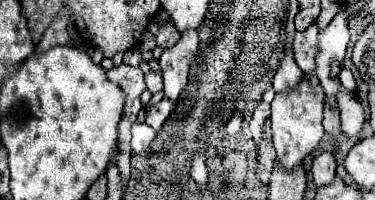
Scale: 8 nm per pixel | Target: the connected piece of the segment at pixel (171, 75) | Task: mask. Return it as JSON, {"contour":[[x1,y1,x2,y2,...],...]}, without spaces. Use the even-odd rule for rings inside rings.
{"contour":[[184,31,182,39,166,49,160,57,160,67,162,67,162,77,164,77,164,97,170,99,172,103,176,103,184,91,184,87,188,85,188,77,190,77,190,67,192,61,198,53,198,45,200,45,200,37,198,31]]}

